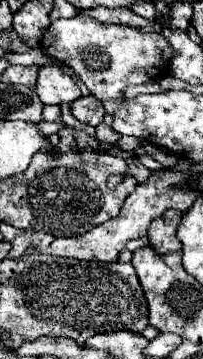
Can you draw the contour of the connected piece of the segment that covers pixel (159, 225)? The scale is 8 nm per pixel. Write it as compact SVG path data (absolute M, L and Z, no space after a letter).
M167 210L163 216L159 216L151 226L149 226L149 244L159 252L159 254L169 254L181 250L181 240L177 238L177 224L181 222L183 212L177 210Z

